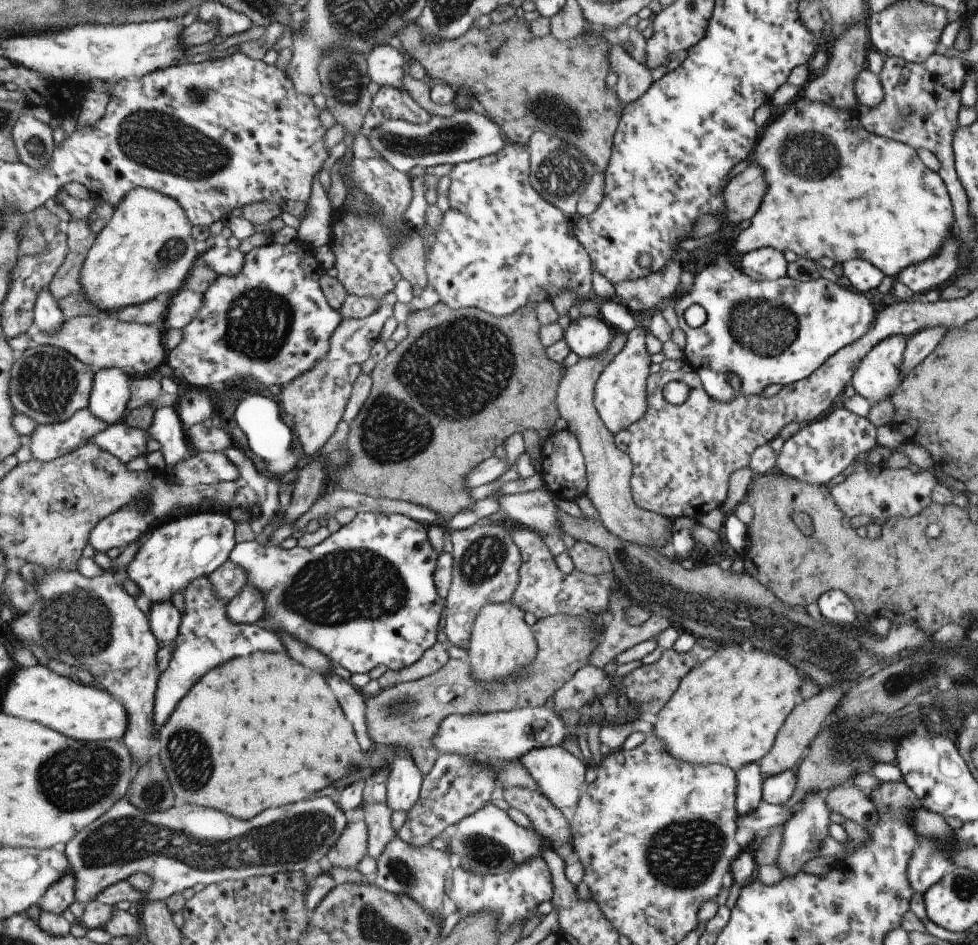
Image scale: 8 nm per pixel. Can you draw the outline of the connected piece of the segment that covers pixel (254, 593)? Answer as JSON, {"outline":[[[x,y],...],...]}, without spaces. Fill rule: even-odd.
{"outline":[[[245,585],[228,604],[229,618],[236,623],[259,622],[266,616],[266,598],[259,587]]]}

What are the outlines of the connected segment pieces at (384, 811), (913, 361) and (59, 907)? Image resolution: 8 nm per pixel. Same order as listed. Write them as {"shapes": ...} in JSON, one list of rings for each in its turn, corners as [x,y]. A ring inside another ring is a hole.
{"shapes":[[[[367,803],[364,808],[364,820],[368,824],[368,852],[376,860],[396,834],[389,825],[391,813],[387,803]]],[[[927,327],[906,338],[906,345],[902,354],[900,378],[913,370],[930,353],[942,339],[947,329],[941,327]]],[[[74,869],[67,871],[50,889],[44,894],[39,908],[41,912],[51,911],[54,913],[65,912],[76,901],[76,872]]]]}

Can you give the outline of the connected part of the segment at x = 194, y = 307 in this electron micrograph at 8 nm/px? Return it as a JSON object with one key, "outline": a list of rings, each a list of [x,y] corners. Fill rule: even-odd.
{"outline":[[[181,288],[172,294],[166,312],[165,329],[182,329],[196,317],[196,312],[203,306],[204,295],[191,289]]]}

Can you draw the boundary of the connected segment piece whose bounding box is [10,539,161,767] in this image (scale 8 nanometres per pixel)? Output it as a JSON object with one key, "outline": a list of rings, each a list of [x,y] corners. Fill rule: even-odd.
{"outline":[[[139,539],[127,543],[127,548],[123,550],[121,558],[114,558],[113,564],[114,569],[105,570],[101,569],[102,573],[98,576],[87,578],[83,576],[81,572],[77,569],[55,569],[49,570],[41,565],[34,565],[33,563],[27,563],[22,568],[22,575],[30,582],[34,583],[35,588],[38,592],[37,600],[33,605],[33,608],[30,611],[27,611],[24,614],[20,614],[17,618],[13,619],[10,622],[12,632],[16,635],[16,638],[21,641],[27,641],[33,645],[44,648],[45,652],[50,656],[53,661],[57,661],[59,656],[61,656],[61,661],[64,661],[67,664],[75,664],[76,668],[81,670],[89,670],[89,673],[95,678],[95,683],[103,687],[105,690],[110,691],[112,695],[115,695],[125,706],[130,714],[130,721],[126,730],[126,735],[124,736],[124,741],[127,743],[127,746],[130,748],[132,754],[132,761],[135,765],[143,766],[150,761],[150,758],[157,752],[157,736],[159,731],[155,730],[154,727],[154,708],[156,701],[156,692],[158,689],[158,682],[160,679],[160,672],[158,671],[158,652],[159,652],[159,639],[155,636],[153,630],[151,630],[150,618],[147,618],[147,614],[137,606],[136,598],[131,596],[125,588],[123,588],[122,582],[125,582],[127,578],[131,577],[128,575],[129,565],[132,563],[132,560],[136,557],[136,554],[140,551],[140,546],[143,540]]]}

